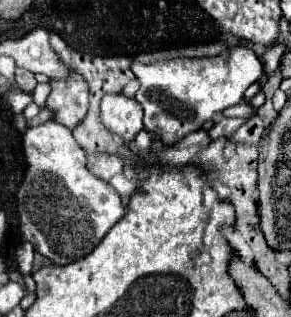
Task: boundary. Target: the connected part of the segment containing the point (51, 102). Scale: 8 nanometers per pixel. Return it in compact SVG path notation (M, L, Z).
M74 73L66 81L50 81L52 93L46 99L46 109L50 109L52 121L62 123L68 129L76 129L88 111L88 85Z

